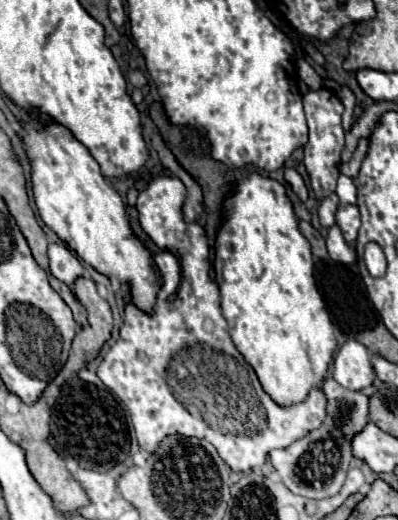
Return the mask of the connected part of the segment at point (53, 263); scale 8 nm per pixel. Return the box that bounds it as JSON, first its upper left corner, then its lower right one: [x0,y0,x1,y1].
[49,243,83,287]

